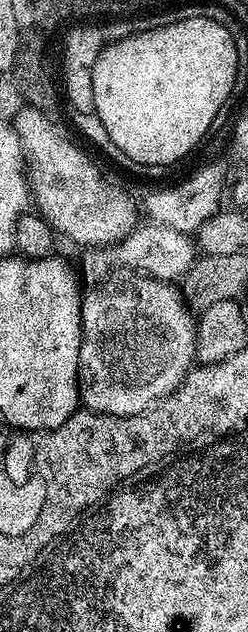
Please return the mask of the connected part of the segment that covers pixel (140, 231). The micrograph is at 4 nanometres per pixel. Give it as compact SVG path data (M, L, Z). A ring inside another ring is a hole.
M143 223L136 227L118 245L112 245L102 251L92 253L95 254L92 257L85 258L83 261L81 277L84 282L99 280L99 282L102 282L104 280L102 277L107 273L107 261L112 261L113 264L120 265L123 269L131 269L127 271L134 271L136 274L148 277L156 277L158 281L175 283L184 278L196 262L197 245L188 234L173 231L173 227Z

